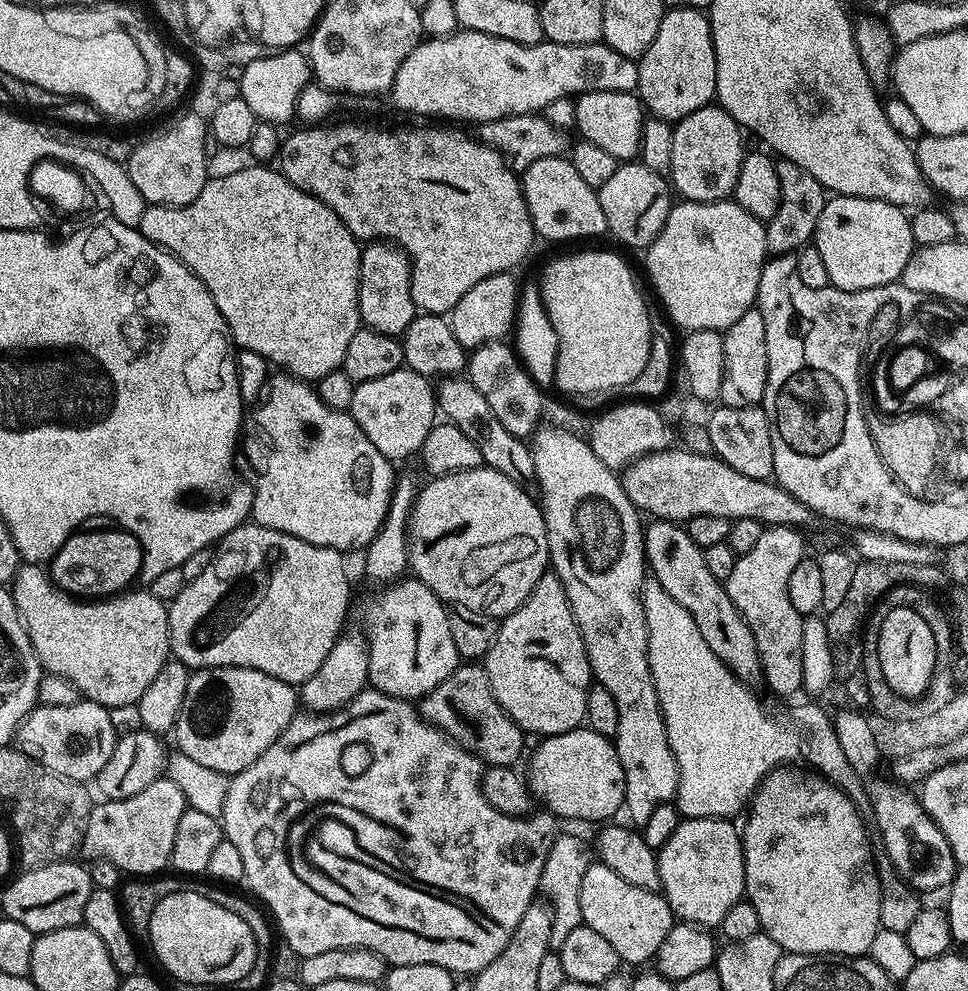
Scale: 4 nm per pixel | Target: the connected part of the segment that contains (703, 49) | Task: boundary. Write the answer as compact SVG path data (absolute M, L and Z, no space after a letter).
M669 7L650 50L638 61L636 92L655 119L675 122L716 100L716 51L708 17L699 8Z

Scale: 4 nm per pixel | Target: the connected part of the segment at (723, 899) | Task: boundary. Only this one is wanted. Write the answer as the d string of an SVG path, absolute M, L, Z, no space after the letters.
M723 817L683 819L657 851L661 893L673 915L699 927L717 927L726 911L743 899L745 888L744 845L739 829Z

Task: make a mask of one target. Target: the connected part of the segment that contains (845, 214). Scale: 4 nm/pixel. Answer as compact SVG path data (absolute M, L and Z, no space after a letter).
M833 195L824 201L814 246L822 254L828 282L833 288L853 292L895 284L914 251L912 221L905 209L890 202Z

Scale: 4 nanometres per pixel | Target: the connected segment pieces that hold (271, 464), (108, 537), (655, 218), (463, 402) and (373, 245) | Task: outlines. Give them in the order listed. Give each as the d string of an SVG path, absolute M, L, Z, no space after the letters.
M291 374L276 375L271 377L270 387L267 389L266 395L259 404L247 413L242 425L242 452L251 471L255 473L256 493L252 503L251 519L270 530L278 530L290 534L294 538L302 538L302 542L310 542L314 546L326 546L345 554L351 553L351 548L367 549L369 542L378 534L392 501L392 489L396 487L398 479L397 473L392 473L393 461L387 460L382 454L378 454L378 450L374 450L374 442L370 442L366 438L366 434L362 434L358 422L354 422L352 415L348 412L339 412L333 408L328 408L326 402L322 402L322 398L316 393L316 389L311 383L298 380Z
M113 529L78 530L68 536L48 566L53 584L78 598L106 598L127 589L139 577L144 551L132 532Z
M639 162L621 163L614 175L598 189L598 195L610 236L621 240L628 248L640 250L647 249L658 238L674 203L674 189L665 173L650 170L650 166Z
M463 375L450 376L441 379L435 385L434 391L443 419L447 423L458 426L458 430L462 430L462 434L466 434L466 438L470 438L470 442L474 442L474 446L478 446L487 467L498 470L498 474L506 474L506 478L510 478L510 482L514 482L529 494L537 491L536 470L531 447L521 437L510 434L510 430L506 430L506 426L502 426L502 422L498 422L498 418L494 418L486 398L482 398L482 394L478 394L478 390L473 386L471 380Z
M368 242L361 251L360 281L358 282L358 310L360 323L378 334L403 337L406 326L414 322L418 309L412 291L412 261L407 252L391 242Z

